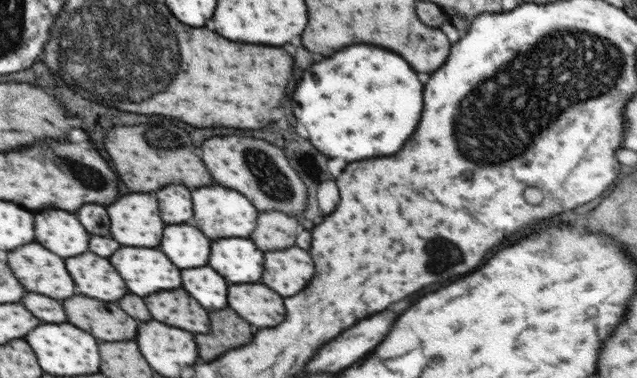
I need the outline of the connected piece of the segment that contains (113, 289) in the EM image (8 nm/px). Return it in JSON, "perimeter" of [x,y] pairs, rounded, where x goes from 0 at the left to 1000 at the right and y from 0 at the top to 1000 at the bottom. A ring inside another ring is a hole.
{"perimeter":[[[148,667],[107,683],[107,714],[113,714],[113,735],[126,746],[126,778],[138,778],[141,788],[182,799],[201,772],[176,698]]]}

